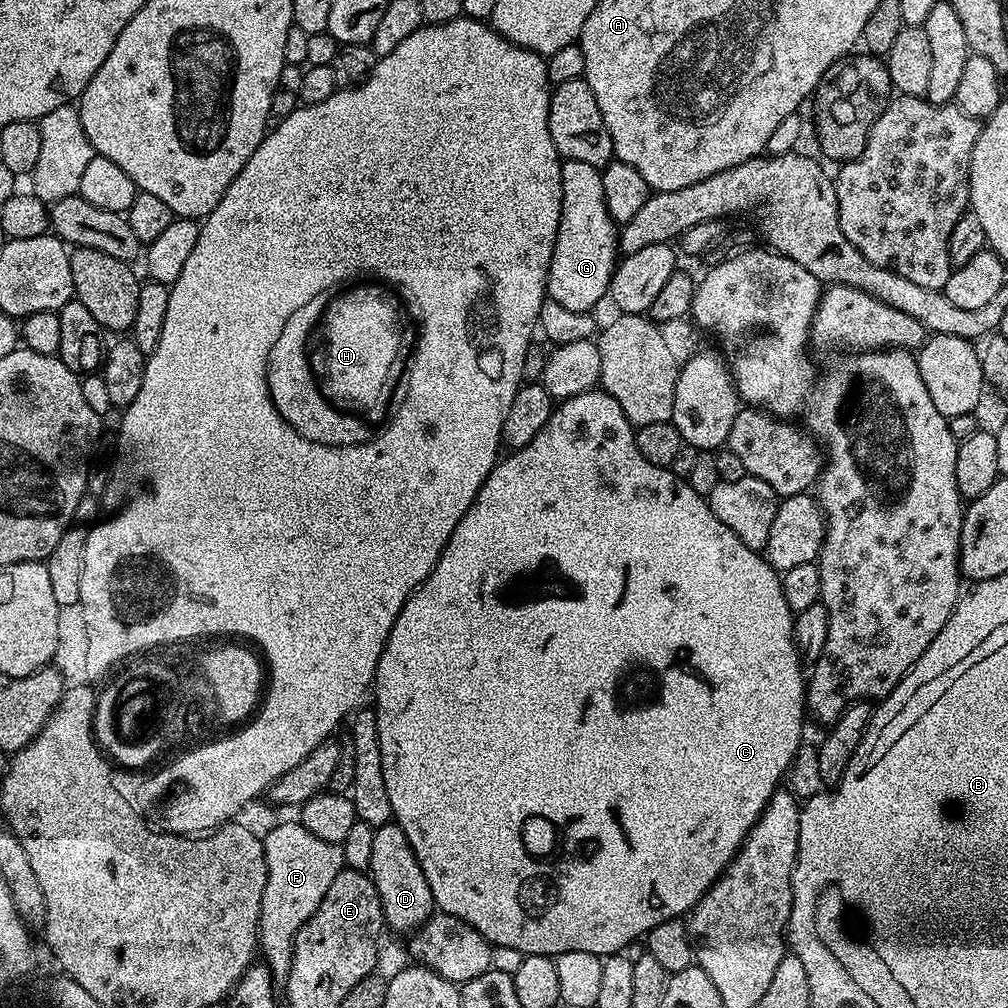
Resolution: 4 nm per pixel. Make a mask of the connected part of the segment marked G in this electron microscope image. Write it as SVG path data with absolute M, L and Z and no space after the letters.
M564 160L560 166L560 221L550 258L546 296L547 299L558 302L558 306L571 312L591 313L592 307L603 296L605 299L609 295L612 287L612 273L616 271L618 263L618 228L610 218L610 210L606 210L602 190L603 177L604 173L601 169L590 166L586 162Z

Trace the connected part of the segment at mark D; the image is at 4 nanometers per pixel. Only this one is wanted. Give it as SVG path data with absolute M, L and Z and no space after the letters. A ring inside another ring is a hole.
M394 822L375 829L367 871L378 890L387 927L392 927L396 932L411 934L433 915L434 901L430 882L426 882L426 874L422 874L422 866L418 866L418 858L406 834Z

